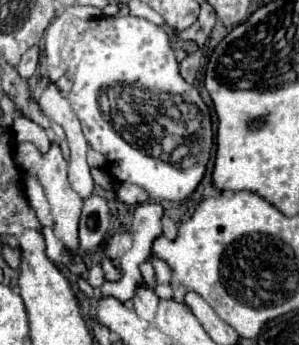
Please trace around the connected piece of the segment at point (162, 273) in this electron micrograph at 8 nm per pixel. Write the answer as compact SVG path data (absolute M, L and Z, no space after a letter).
M152 254L152 266L156 268L156 282L158 282L158 284L168 284L170 278L172 278L170 266L168 266L162 258L156 258L154 254Z

